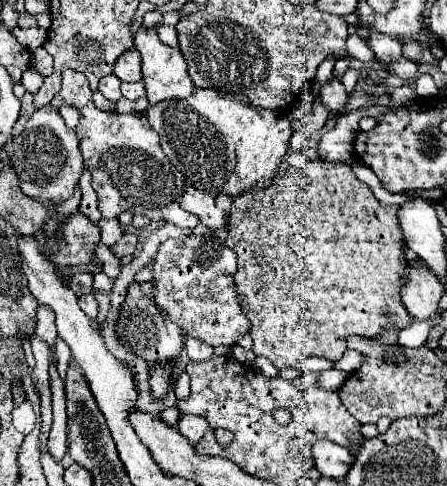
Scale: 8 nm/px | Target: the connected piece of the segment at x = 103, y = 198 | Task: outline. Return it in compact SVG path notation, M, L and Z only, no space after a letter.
M72 69L62 73L62 89L58 97L68 105L76 105L82 115L76 133L86 167L92 173L92 187L98 193L98 209L102 211L102 217L112 219L122 211L132 211L134 215L146 215L148 219L168 221L178 227L194 229L198 225L198 217L180 207L184 177L164 155L158 135L150 127L146 113L120 115L116 111L96 109L90 97L88 79Z

